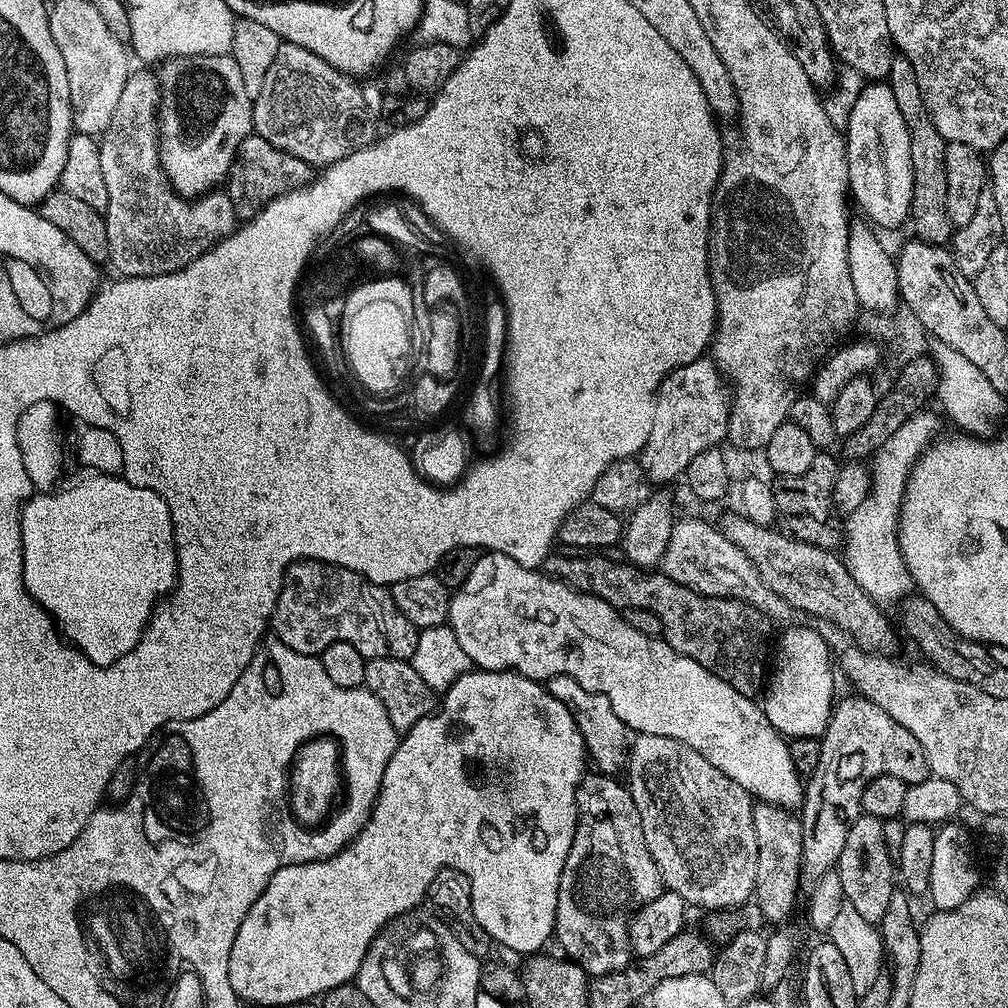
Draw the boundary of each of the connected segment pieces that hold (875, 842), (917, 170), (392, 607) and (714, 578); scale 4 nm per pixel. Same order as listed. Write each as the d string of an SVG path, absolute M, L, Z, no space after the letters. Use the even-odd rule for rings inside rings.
M861 814L858 819L848 825L846 846L842 846L842 854L838 865L844 899L866 922L879 925L886 914L886 906L890 906L890 894L894 890L894 862L890 854L886 854L886 838L882 838L884 821L876 816Z
M893 55L890 62L890 74L886 82L894 94L894 102L898 102L898 111L906 121L906 130L910 134L910 162L914 166L914 194L910 225L915 239L925 244L944 246L951 241L954 233L950 222L950 210L946 210L946 146L948 141L938 134L938 126L930 118L926 110L926 102L922 90L918 86L918 74L914 74L914 66L905 56Z
M298 560L288 568L288 572L284 575L284 585L280 588L280 597L275 610L272 612L270 628L277 639L284 642L286 646L292 647L298 654L319 657L320 653L326 650L326 646L330 646L334 642L350 642L350 646L354 646L354 650L358 650L358 654L362 654L365 661L374 658L394 658L395 660L411 661L416 656L416 647L420 637L418 629L410 623L406 618L406 614L402 614L402 610L398 610L398 606L392 601L392 593L387 587L367 583L364 577L359 576L356 572L339 568L337 564L324 564L320 560Z
M677 519L673 523L662 571L674 582L703 596L738 600L742 604L751 604L765 614L785 611L786 608L784 601L766 586L752 560L746 558L746 554L742 554L742 550L734 546L734 542L730 542L730 538L726 538L719 527L715 528L704 520Z

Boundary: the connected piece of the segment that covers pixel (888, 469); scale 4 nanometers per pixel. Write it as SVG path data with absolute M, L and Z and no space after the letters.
M932 410L915 412L903 424L902 430L898 430L898 434L894 434L892 441L883 450L876 453L874 457L876 468L874 464L872 491L868 493L866 502L862 502L862 506L858 506L858 510L854 510L847 517L848 532L846 528L846 548L848 544L848 556L846 555L846 563L848 569L854 578L854 582L858 582L858 586L862 586L862 590L868 593L871 600L879 606L896 604L900 599L903 601L909 595L907 592L910 590L913 591L914 588L913 578L908 572L906 562L900 553L900 507L904 501L904 491L908 485L908 478L911 476L914 467L914 456L911 456L908 452L904 452L904 448L909 448L910 451L917 451L916 453L919 453L921 449L931 445L937 439L936 431L940 428L941 417L935 411L933 412Z

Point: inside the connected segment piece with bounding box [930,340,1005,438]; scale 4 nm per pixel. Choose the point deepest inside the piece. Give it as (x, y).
(965, 394)

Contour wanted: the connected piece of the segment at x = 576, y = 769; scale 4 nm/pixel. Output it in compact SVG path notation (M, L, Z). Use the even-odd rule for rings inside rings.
M470 670L462 678L447 685L445 692L448 693L445 694L444 700L442 696L438 707L431 714L414 722L414 726L399 737L394 754L382 774L380 793L376 796L372 817L366 822L364 829L341 852L330 858L280 868L278 874L268 879L266 890L262 890L258 902L250 906L250 914L242 918L242 926L238 926L238 934L234 934L234 946L230 946L228 963L230 986L234 986L241 1001L248 1003L249 1000L252 1004L296 1004L299 1000L310 999L311 996L323 997L324 993L355 981L356 972L362 966L372 941L393 922L407 917L408 911L420 899L423 901L427 897L430 882L434 882L436 875L445 870L461 872L468 879L468 885L472 888L474 918L478 926L482 926L489 941L499 946L508 946L523 954L536 954L543 949L540 947L547 940L553 939L558 886L566 854L570 854L578 823L576 791L586 775L586 749L582 734L570 710L562 702L558 702L558 698L551 696L543 683L521 676L518 672Z

